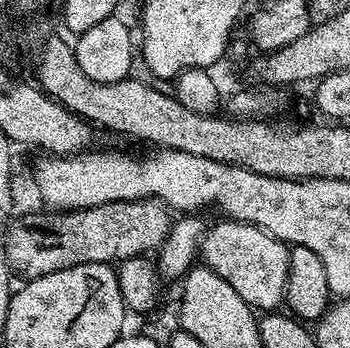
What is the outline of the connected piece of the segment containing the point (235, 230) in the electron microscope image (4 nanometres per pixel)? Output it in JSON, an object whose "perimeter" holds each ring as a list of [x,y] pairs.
{"perimeter":[[[220,220],[213,230],[211,227],[205,233],[204,241],[200,244],[199,257],[202,259],[203,265],[218,272],[218,276],[222,276],[222,280],[228,282],[230,288],[234,288],[234,292],[238,292],[238,296],[242,296],[242,300],[246,300],[248,306],[260,312],[272,312],[279,307],[276,305],[284,302],[284,289],[288,279],[288,252],[289,247],[285,243],[262,232],[262,228],[252,226],[248,222]]]}

